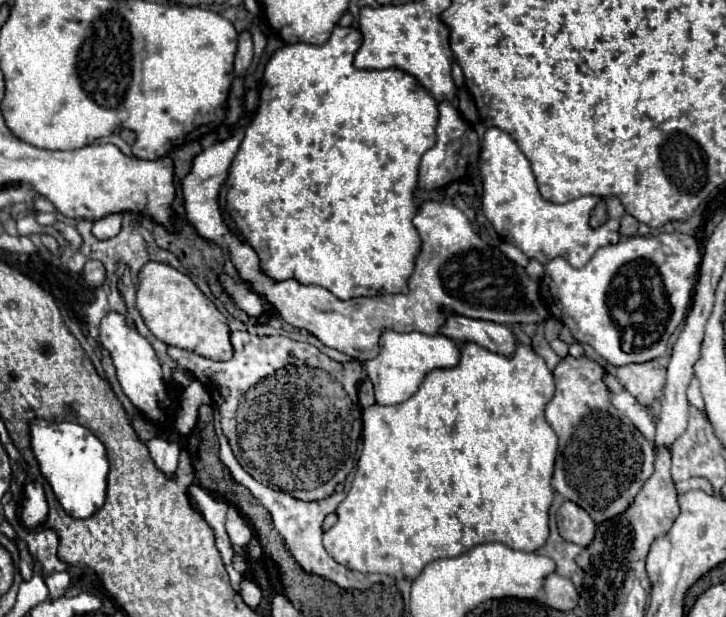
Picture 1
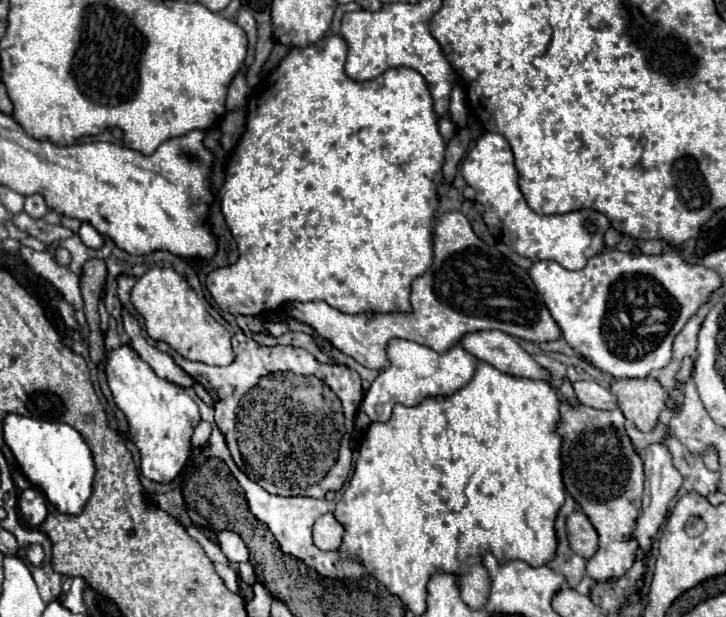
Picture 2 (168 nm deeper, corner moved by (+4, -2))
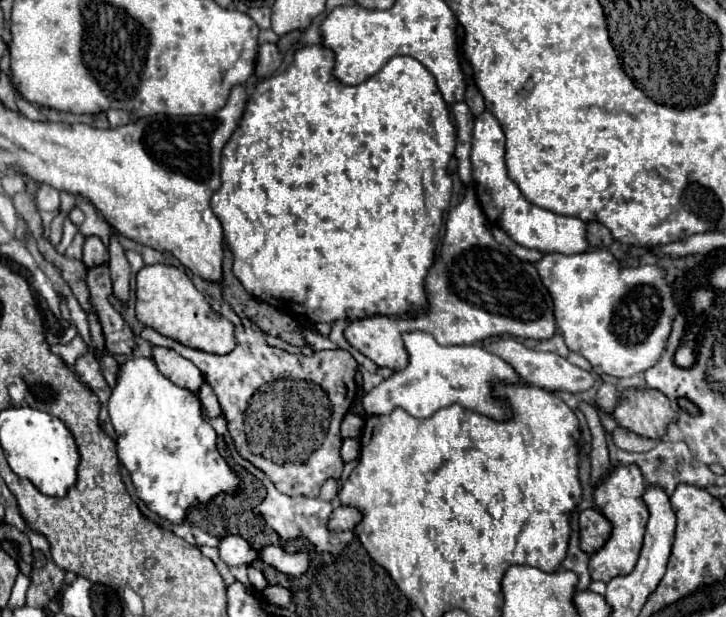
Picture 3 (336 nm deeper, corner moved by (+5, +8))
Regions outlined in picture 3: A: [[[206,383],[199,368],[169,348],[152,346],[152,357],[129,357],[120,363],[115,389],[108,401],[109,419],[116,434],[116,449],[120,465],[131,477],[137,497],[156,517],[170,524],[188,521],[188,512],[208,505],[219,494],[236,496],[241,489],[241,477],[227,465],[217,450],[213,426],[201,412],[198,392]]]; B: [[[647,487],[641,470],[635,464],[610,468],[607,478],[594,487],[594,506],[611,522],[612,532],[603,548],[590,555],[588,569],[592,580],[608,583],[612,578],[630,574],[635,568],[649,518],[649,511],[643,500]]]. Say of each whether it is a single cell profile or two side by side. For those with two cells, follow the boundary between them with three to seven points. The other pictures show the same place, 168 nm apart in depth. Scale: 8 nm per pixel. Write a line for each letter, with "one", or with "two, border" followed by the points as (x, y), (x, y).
A: two, border (152, 357), (151, 359), (156, 367), (165, 376), (177, 385), (197, 393)
B: one

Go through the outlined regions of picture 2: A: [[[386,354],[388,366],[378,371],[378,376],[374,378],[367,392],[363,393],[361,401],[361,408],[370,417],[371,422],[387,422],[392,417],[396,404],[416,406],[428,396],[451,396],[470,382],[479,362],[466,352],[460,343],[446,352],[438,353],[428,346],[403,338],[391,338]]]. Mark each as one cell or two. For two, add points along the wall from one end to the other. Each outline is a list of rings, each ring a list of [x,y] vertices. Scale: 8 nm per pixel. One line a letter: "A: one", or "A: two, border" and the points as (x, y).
A: one

